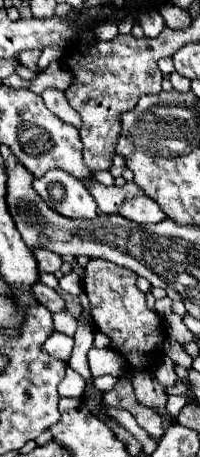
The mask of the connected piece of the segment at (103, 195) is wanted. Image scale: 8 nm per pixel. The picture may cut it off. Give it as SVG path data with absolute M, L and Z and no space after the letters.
M90 179L84 183L86 189L92 193L92 197L96 199L98 203L98 211L100 213L116 213L116 209L120 209L122 201L126 197L136 197L136 195L142 195L142 191L132 183L128 181L124 187L104 187L102 183L98 183L96 179Z

